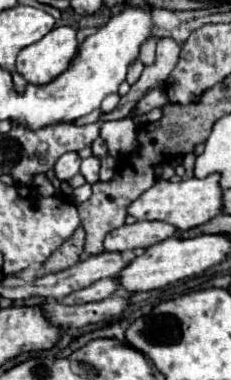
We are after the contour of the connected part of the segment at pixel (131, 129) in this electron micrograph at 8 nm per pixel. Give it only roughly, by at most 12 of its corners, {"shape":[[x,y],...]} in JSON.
{"shape":[[131,118],[103,122],[100,136],[115,159],[137,150]]}

